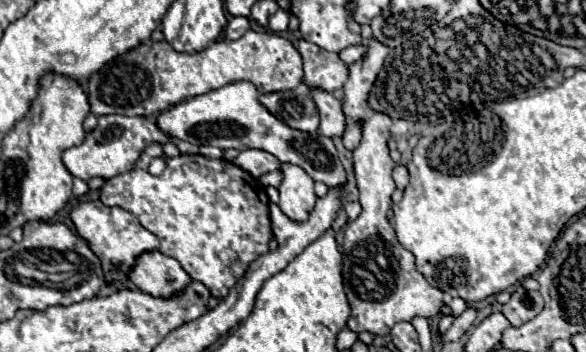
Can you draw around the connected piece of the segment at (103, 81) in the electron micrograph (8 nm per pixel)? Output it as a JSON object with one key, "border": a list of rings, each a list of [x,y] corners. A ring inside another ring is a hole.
{"border":[[[248,29],[244,37],[240,37],[238,41],[214,41],[210,43],[204,51],[200,53],[180,53],[174,51],[170,43],[166,41],[152,41],[152,43],[140,43],[138,47],[126,51],[124,55],[116,57],[114,61],[106,63],[98,73],[94,73],[88,79],[88,99],[90,99],[90,107],[92,113],[96,115],[108,115],[108,113],[118,113],[118,115],[152,115],[158,111],[164,111],[184,99],[196,97],[196,95],[204,95],[208,91],[220,89],[228,83],[236,83],[236,81],[250,81],[256,85],[256,89],[260,93],[276,93],[276,91],[290,91],[296,89],[298,83],[302,83],[302,55],[298,53],[298,49],[284,37],[276,35],[276,33],[266,33],[266,31],[254,31]]]}

